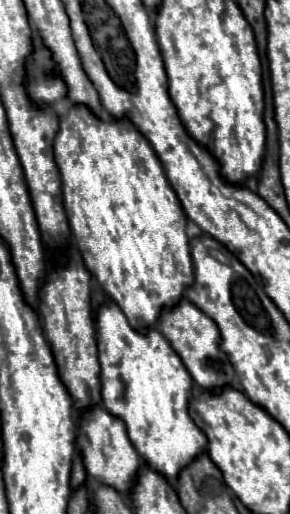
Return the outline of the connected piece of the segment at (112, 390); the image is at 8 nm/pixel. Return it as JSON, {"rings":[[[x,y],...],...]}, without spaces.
{"rings":[[[111,299],[97,309],[97,347],[103,407],[123,419],[127,435],[143,461],[169,481],[175,481],[179,471],[207,447],[203,431],[189,415],[193,379],[181,357],[157,327],[147,333],[135,331]]]}

